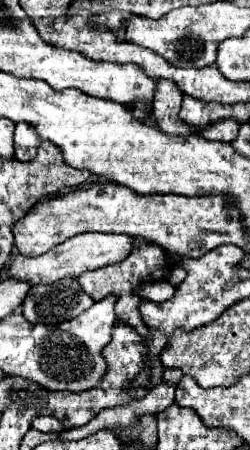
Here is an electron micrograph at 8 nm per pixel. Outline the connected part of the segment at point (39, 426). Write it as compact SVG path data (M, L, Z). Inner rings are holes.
M40 416L32 422L32 428L34 430L40 430L40 432L62 432L64 426L60 420L52 418L52 416Z

